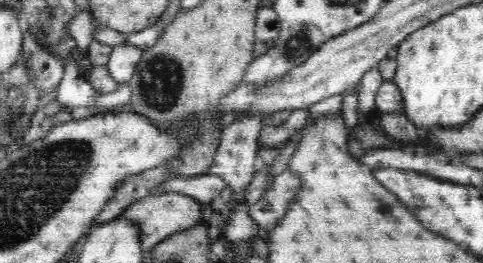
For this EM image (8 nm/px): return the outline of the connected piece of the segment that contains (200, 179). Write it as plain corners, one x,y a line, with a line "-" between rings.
201,174
187,177
168,178
166,182
159,184
151,190
152,194
164,193
164,191
173,191
174,193
183,193
201,203
211,203
211,201
225,187
223,179
216,174

